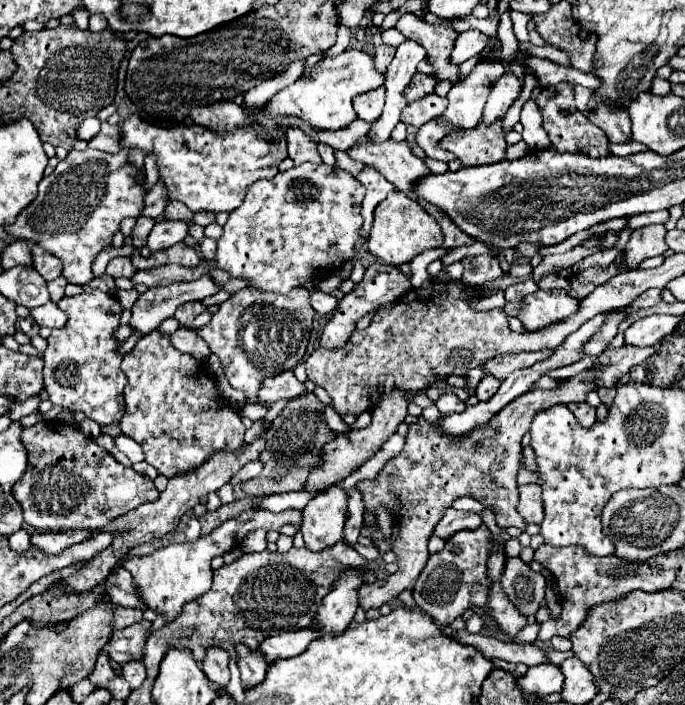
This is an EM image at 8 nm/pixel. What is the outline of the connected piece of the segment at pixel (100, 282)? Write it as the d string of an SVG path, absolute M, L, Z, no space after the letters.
M103 274L103 276L99 276L99 278L93 278L89 284L85 284L83 290L85 290L85 292L89 292L89 290L103 290L103 292L113 294L113 292L117 290L117 286L115 286L115 280L113 280L111 276Z

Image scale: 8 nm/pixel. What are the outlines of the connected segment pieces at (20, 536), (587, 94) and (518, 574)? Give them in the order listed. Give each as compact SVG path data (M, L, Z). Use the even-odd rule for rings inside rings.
M21 528L21 532L15 532L13 536L9 536L9 548L13 552L19 552L19 554L27 552L27 548L29 548L29 532Z
M573 86L575 88L575 104L577 104L577 110L579 112L589 112L587 110L587 102L591 100L591 90L585 90L583 86Z
M509 558L503 572L503 588L509 600L525 616L535 614L545 598L545 578L533 572L521 558Z

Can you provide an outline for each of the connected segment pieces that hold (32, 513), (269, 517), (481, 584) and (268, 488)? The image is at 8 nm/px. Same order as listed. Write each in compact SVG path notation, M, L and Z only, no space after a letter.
M39 420L35 426L21 430L21 442L27 450L27 470L25 476L13 486L13 496L23 508L25 524L41 532L59 532L59 530L95 530L103 528L117 516L123 516L135 510L141 504L155 502L159 492L149 476L139 474L133 468L119 464L107 450L103 450L91 436L85 436L77 428L61 422Z
M245 510L237 518L227 520L219 528L215 528L209 536L201 536L195 542L185 544L169 544L165 548L159 548L147 556L131 556L129 560L123 560L123 568L131 572L133 582L137 586L137 592L143 600L143 604L157 614L165 616L167 622L177 618L177 612L181 612L183 604L193 600L193 596L201 596L209 590L211 584L211 560L215 556L223 556L225 552L233 550L243 542L243 538L257 528L265 530L279 530L285 524L301 526L301 512L297 510L285 510L279 514L267 512L267 510Z
M481 526L473 532L457 532L445 544L445 548L437 554L429 556L429 562L421 570L417 584L413 588L413 598L417 606L427 612L437 624L449 626L457 616L465 610L485 606L489 594L489 578L487 578L487 558L489 558L489 536L491 532Z
M291 400L281 410L281 414L275 418L275 422L271 422L269 430L265 432L265 450L259 456L259 460L263 462L263 472L257 478L251 478L241 484L241 490L247 496L269 496L303 490L309 470L321 460L323 446L335 438L323 414L317 414L317 406L293 406L293 404L295 400Z

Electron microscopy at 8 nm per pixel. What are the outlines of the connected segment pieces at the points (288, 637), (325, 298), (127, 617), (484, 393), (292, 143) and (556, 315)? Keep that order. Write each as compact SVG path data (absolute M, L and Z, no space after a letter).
M305 628L301 632L281 632L277 636L269 636L259 644L259 652L263 654L267 664L273 664L281 658L293 658L309 646L311 640L317 640L321 634L313 628Z
M313 290L311 292L311 306L315 308L317 314L325 316L325 314L329 314L329 312L335 310L337 298L333 294L323 294L321 290Z
M117 606L117 608L113 610L113 616L115 616L115 620L113 620L113 630L121 630L121 628L127 628L127 626L131 626L131 624L141 622L143 610L139 610L139 608L121 608L121 606Z
M483 376L483 380L481 380L479 386L477 386L477 398L479 398L481 402L489 400L489 398L497 392L499 384L501 384L501 382L499 382L497 378L493 378L493 376Z
M289 128L287 132L287 140L289 140L289 158L295 162L295 166L303 164L303 162L313 162L313 164L321 164L323 160L319 158L317 152L317 144L307 138L299 128Z
M537 290L523 298L519 308L519 320L527 330L545 328L557 320L565 320L577 310L577 300L573 300L565 290Z

